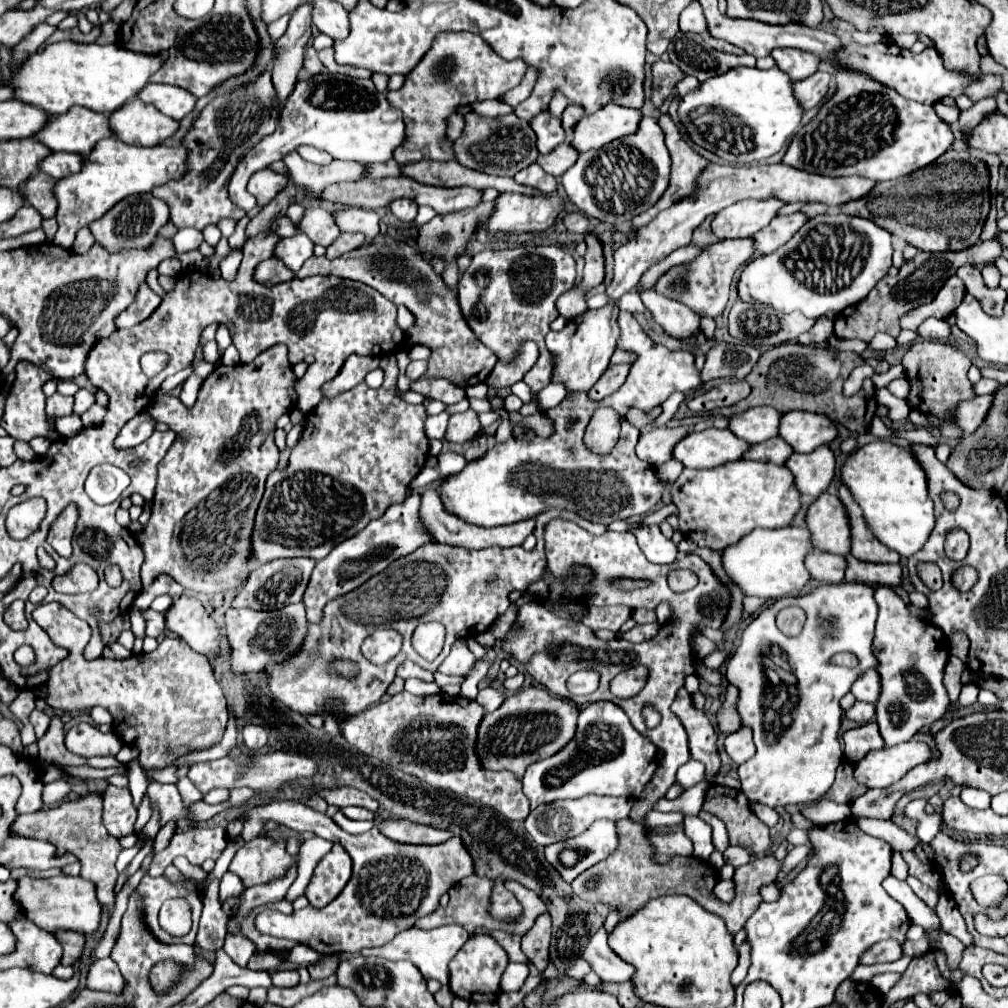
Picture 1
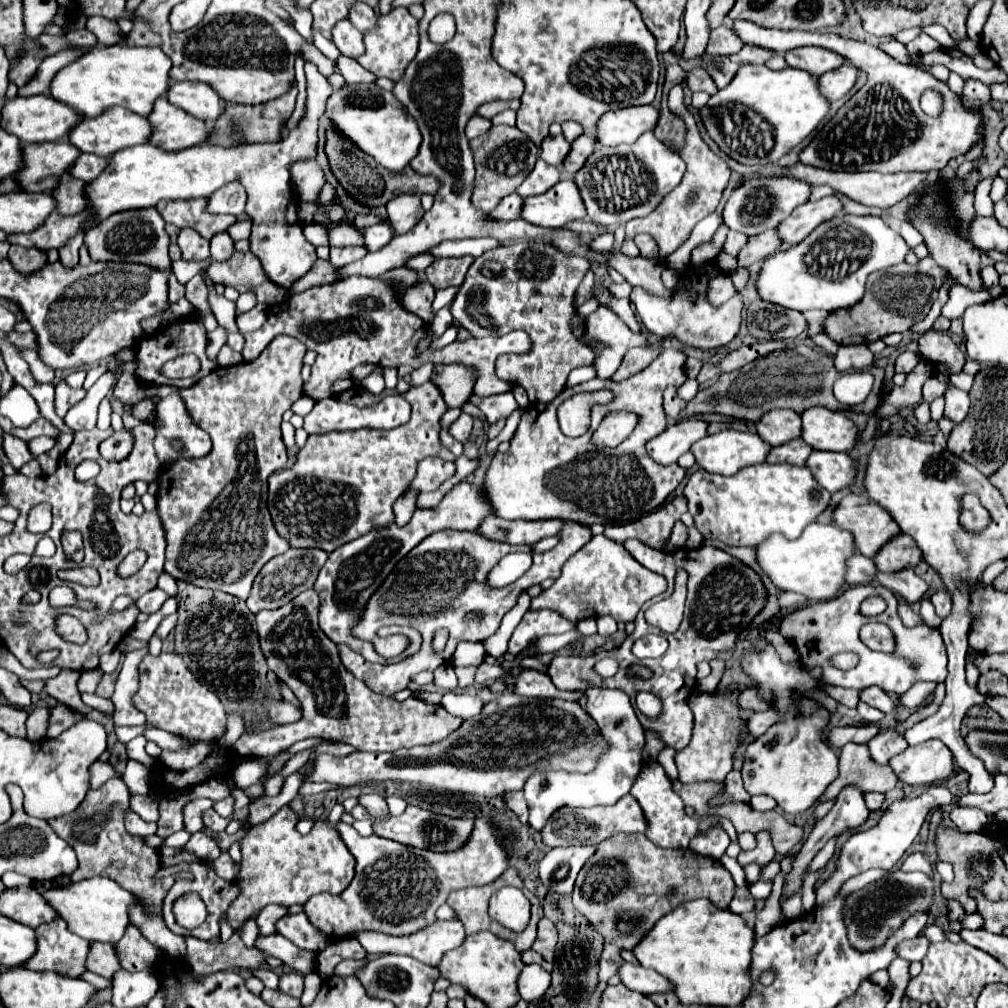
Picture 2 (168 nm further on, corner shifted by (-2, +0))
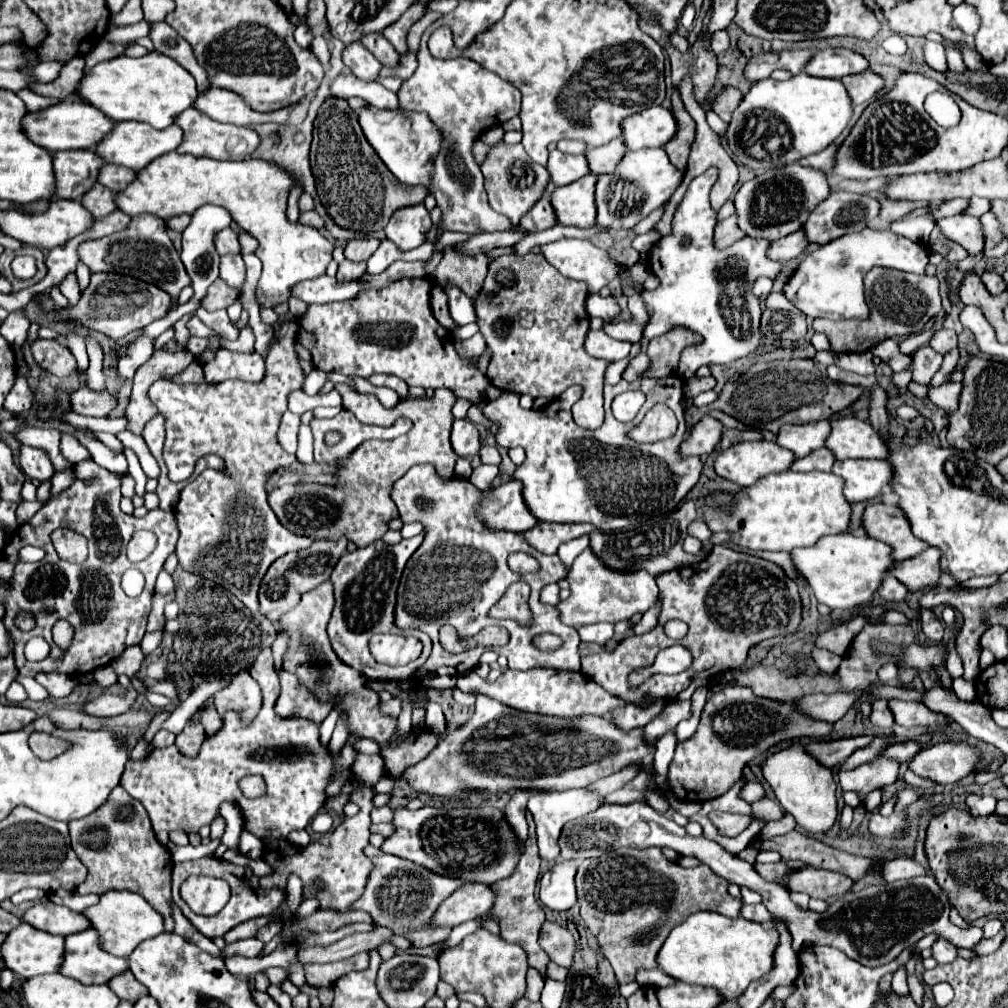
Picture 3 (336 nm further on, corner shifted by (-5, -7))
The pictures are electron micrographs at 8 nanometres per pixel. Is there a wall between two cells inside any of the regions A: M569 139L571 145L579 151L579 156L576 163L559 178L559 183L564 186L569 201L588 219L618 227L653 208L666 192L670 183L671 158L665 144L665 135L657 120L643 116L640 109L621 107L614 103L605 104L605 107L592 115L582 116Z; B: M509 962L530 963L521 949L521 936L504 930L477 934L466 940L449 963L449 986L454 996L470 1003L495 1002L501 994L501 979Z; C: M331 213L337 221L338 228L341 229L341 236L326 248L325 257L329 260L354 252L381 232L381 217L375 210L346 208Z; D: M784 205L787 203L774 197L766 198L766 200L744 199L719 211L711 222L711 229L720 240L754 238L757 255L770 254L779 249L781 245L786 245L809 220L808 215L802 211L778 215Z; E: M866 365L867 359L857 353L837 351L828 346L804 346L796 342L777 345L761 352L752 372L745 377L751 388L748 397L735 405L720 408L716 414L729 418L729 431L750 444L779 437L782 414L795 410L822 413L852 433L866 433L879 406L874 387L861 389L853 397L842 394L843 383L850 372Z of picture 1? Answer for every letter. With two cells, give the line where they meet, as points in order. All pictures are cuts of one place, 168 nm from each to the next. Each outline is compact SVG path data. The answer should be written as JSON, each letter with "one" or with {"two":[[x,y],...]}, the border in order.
{"A":{"two":[[642,115],[636,132],[614,139],[599,148],[591,148],[579,153]]},"B":{"two":[[489,933],[502,947],[509,961]]},"C":{"two":[[341,232],[360,232],[368,240]]},"D":{"two":[[778,215],[760,228],[753,237]]},"E":{"two":[[781,414],[769,405],[756,405],[729,418]]}}

